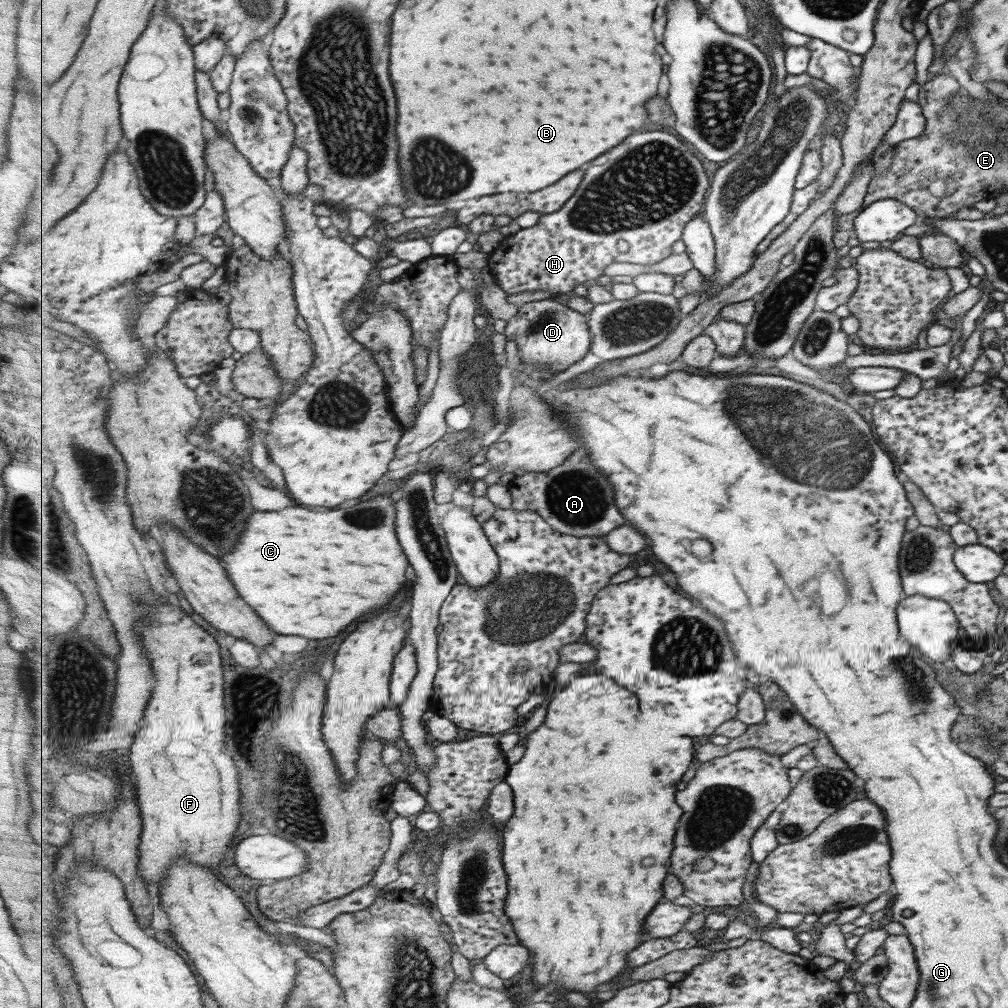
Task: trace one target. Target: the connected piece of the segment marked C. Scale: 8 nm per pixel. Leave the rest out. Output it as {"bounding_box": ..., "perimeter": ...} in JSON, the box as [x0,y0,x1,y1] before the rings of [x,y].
{"bounding_box":[221,493,409,640],"perimeter":[[[397,493],[385,494],[329,512],[315,512],[301,506],[289,506],[281,512],[255,512],[247,524],[247,534],[239,538],[239,546],[223,556],[221,562],[231,570],[239,594],[259,610],[259,616],[277,634],[305,636],[311,640],[337,636],[361,616],[387,606],[401,586],[409,582],[405,576],[409,560],[395,532],[397,498]]]}

